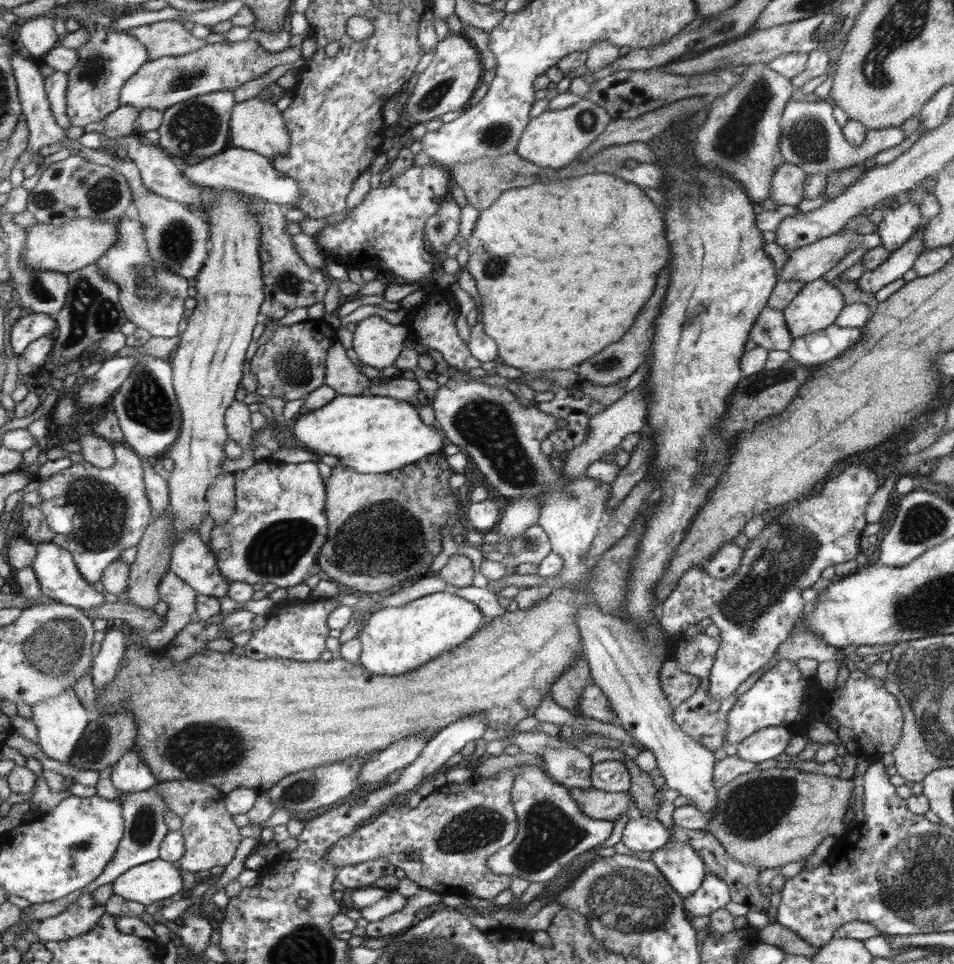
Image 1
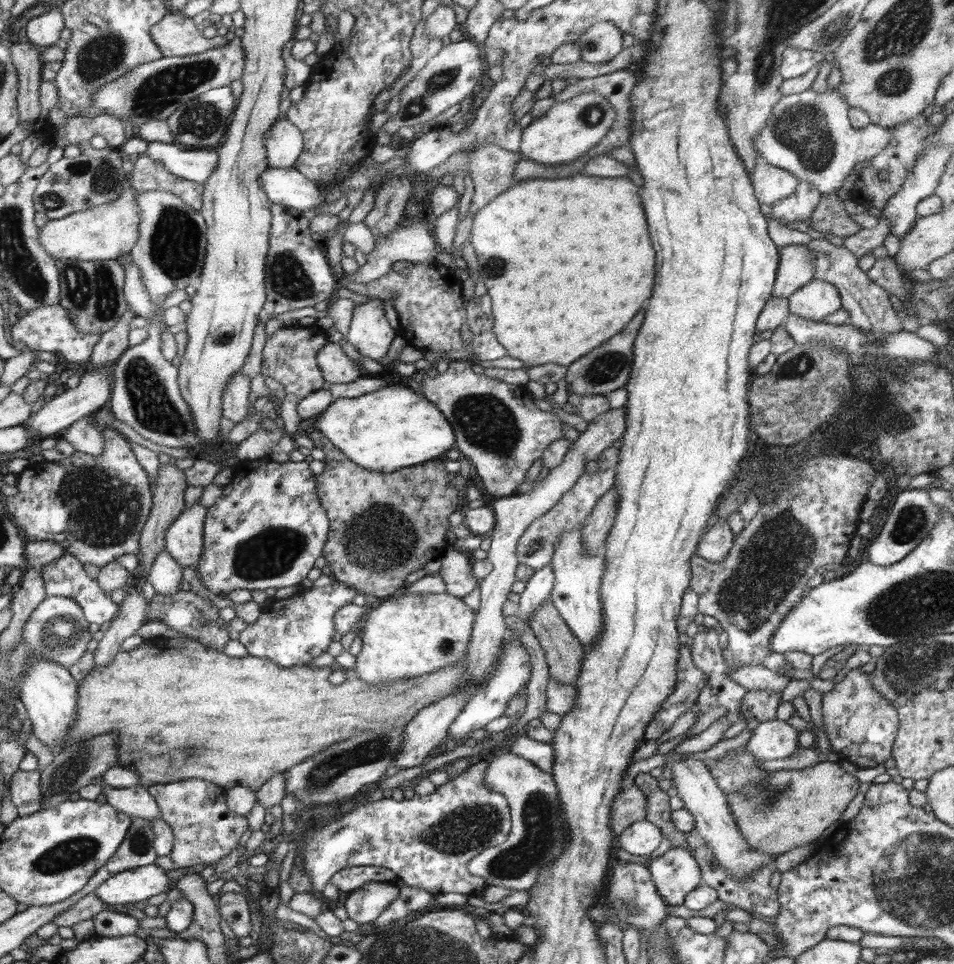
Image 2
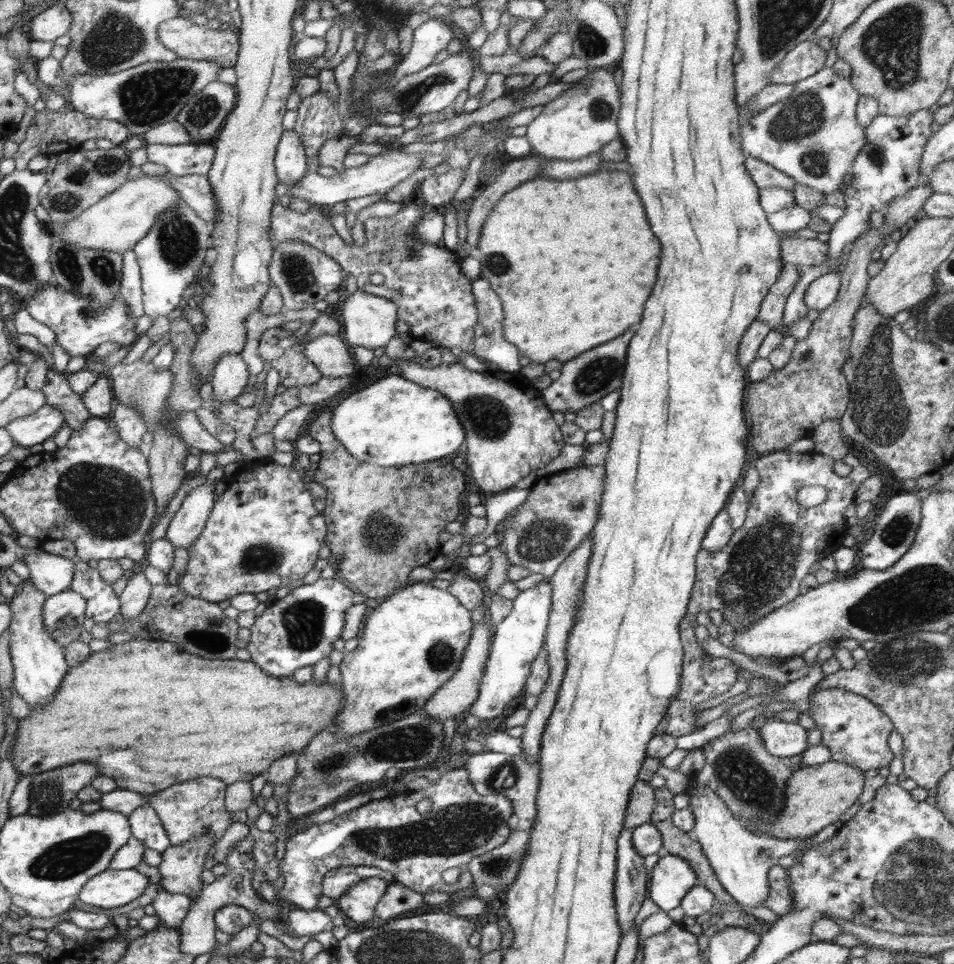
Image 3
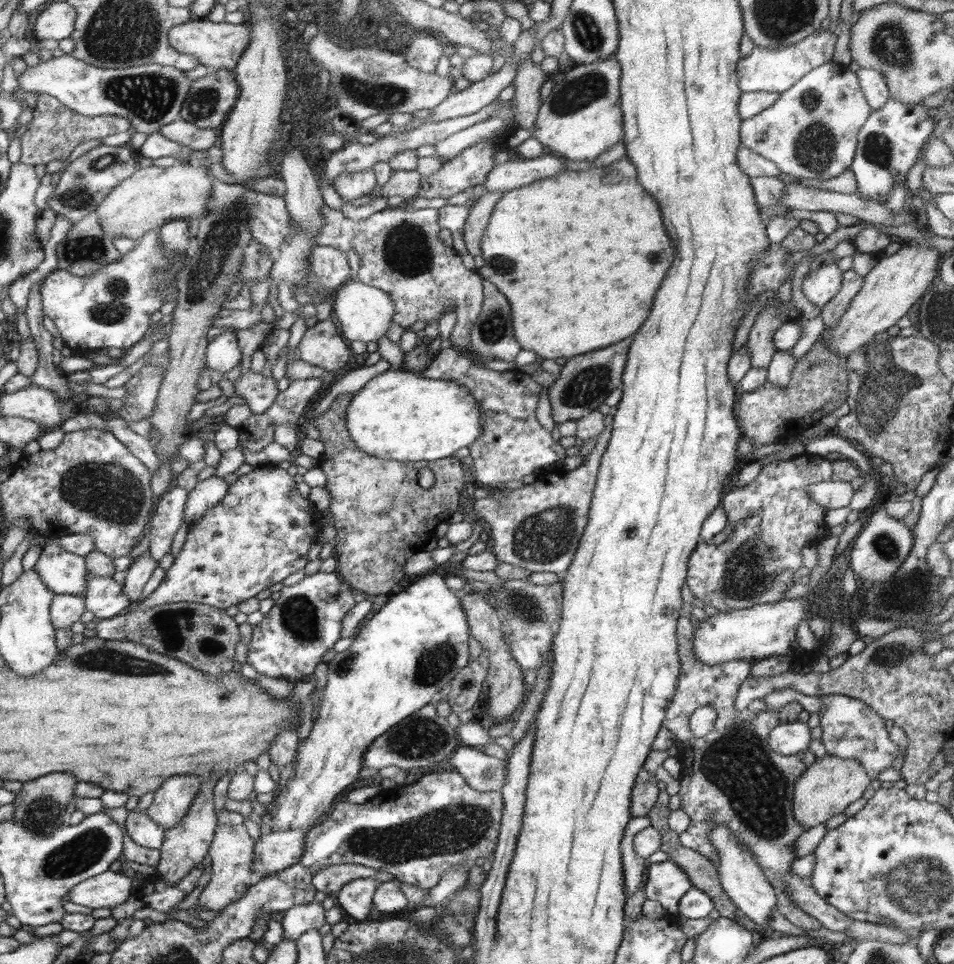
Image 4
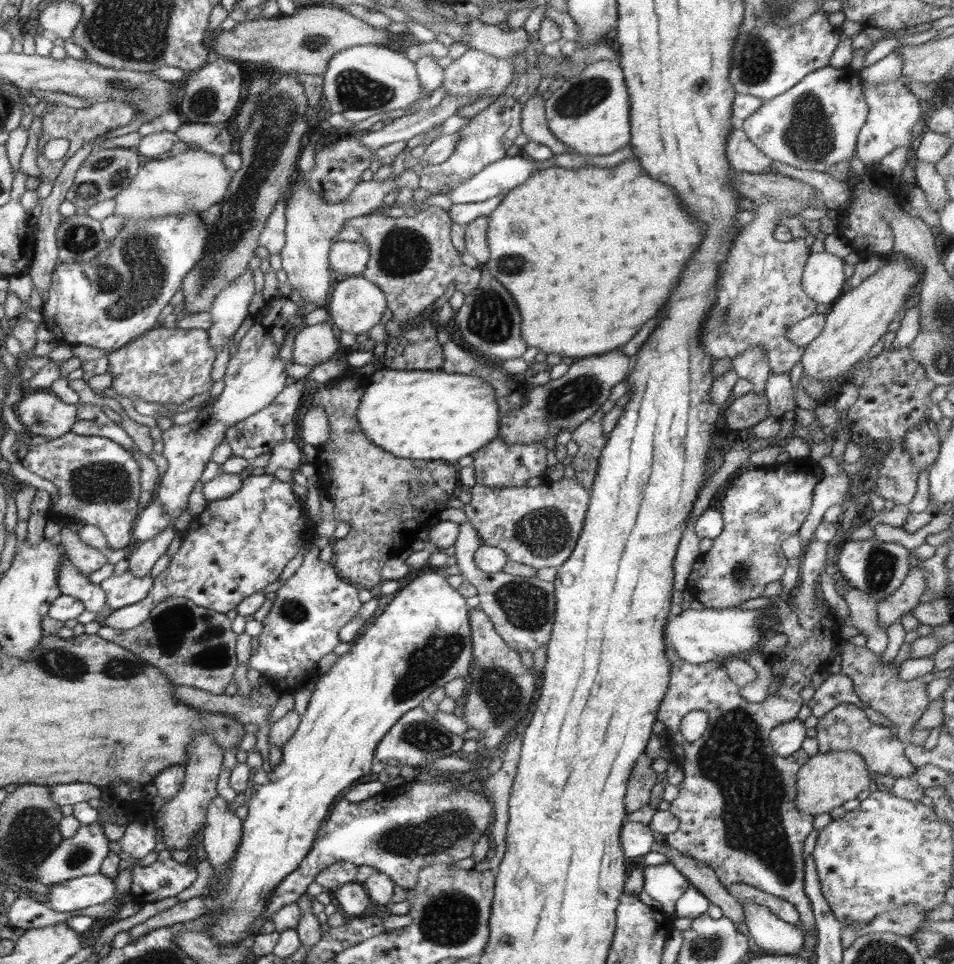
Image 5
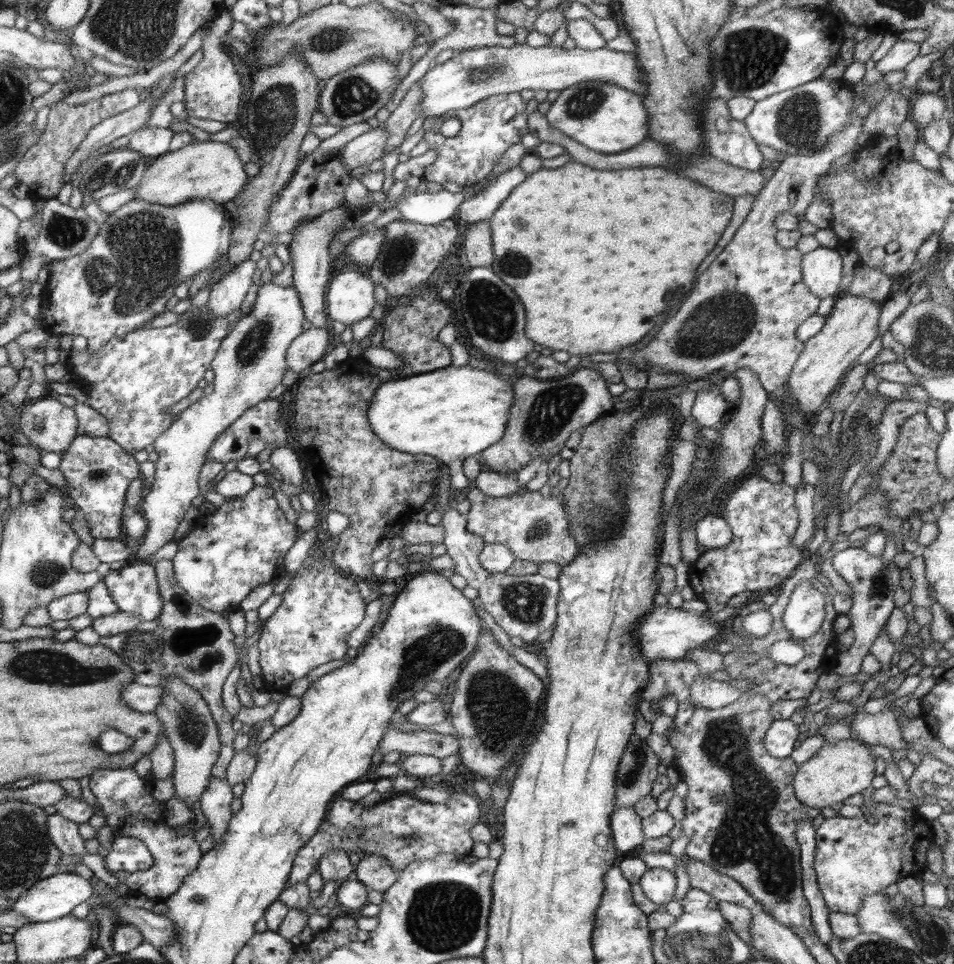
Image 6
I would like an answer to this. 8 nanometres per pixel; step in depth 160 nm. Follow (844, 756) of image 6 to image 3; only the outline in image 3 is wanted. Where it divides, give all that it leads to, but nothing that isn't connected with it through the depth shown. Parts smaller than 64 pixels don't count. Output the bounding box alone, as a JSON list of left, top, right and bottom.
[751,761,865,840]

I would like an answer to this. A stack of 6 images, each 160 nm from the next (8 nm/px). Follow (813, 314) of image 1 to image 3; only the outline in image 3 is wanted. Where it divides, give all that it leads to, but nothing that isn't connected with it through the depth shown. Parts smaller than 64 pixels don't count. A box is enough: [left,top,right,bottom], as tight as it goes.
[804,272,842,313]

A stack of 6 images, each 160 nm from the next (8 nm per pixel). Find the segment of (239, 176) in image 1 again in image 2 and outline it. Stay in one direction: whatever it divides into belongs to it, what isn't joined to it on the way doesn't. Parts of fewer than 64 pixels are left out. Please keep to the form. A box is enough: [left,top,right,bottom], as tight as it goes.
[146,142,325,211]

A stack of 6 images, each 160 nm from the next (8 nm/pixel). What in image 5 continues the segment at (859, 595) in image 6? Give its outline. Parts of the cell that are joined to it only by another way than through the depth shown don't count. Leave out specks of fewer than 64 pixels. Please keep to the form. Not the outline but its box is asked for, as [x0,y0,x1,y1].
[806,535,910,718]

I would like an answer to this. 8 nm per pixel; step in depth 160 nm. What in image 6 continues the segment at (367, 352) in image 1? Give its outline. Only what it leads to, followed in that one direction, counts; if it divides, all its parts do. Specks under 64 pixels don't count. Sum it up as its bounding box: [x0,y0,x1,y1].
[325,271,376,326]

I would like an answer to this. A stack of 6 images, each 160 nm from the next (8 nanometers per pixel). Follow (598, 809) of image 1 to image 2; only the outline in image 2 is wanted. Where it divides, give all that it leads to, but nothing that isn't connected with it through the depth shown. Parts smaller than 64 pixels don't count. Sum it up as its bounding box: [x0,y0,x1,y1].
[610,786,648,834]

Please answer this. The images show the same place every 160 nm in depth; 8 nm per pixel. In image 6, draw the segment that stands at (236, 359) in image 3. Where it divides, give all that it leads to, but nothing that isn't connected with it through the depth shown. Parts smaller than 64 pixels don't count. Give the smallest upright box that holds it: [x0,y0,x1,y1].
[205,259,257,317]

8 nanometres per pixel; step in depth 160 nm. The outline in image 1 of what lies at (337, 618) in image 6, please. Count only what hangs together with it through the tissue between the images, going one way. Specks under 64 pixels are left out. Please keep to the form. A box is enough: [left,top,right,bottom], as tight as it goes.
[244,589,346,662]

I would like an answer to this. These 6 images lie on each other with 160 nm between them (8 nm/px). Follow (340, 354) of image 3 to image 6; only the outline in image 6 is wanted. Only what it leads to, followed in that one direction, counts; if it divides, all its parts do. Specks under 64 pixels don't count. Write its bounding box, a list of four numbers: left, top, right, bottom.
[287,327,330,375]

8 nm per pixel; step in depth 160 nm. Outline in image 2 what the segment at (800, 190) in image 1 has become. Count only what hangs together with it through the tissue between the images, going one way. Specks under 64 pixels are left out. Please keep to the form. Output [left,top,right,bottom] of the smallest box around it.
[750,160,800,206]

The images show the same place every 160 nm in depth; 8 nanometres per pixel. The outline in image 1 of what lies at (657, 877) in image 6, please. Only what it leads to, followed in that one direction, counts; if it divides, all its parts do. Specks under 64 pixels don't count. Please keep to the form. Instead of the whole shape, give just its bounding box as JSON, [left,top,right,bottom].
[651,841,708,898]

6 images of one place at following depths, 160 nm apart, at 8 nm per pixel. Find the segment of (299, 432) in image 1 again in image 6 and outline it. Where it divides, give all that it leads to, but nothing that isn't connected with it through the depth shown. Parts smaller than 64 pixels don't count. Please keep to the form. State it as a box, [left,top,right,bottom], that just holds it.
[367,366,514,491]

